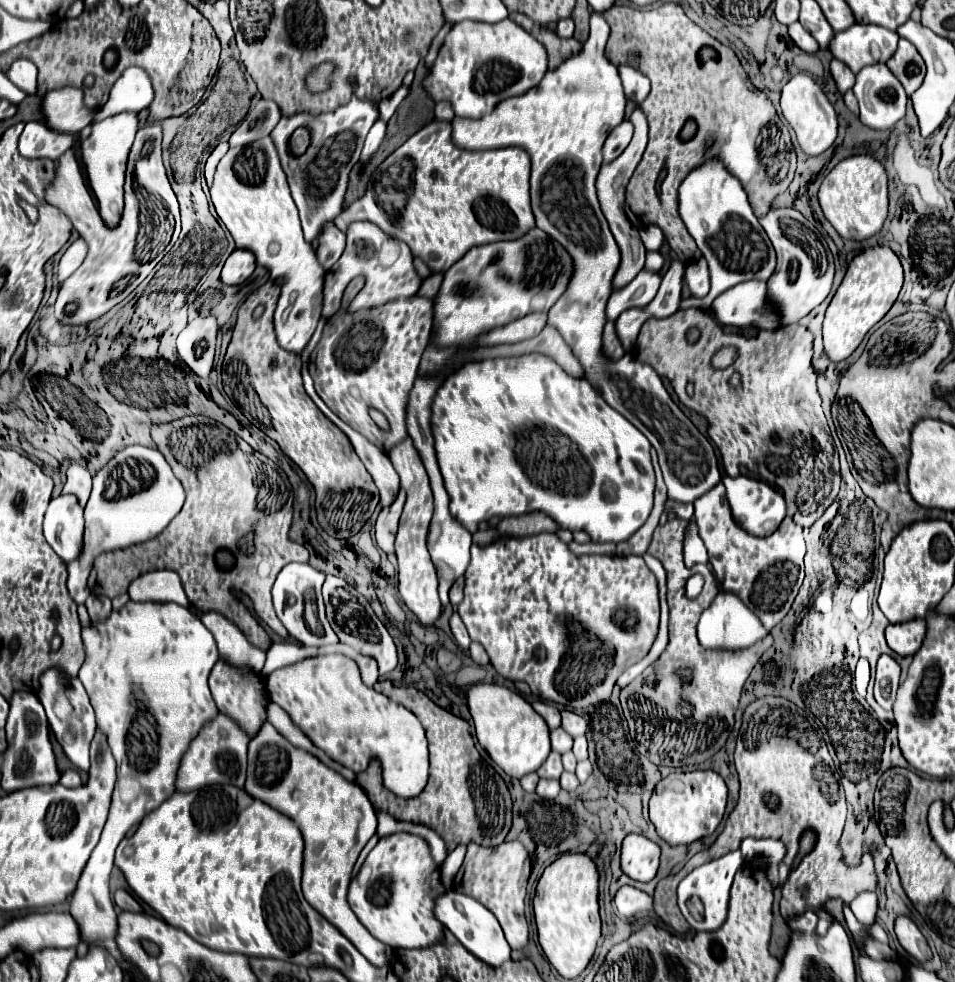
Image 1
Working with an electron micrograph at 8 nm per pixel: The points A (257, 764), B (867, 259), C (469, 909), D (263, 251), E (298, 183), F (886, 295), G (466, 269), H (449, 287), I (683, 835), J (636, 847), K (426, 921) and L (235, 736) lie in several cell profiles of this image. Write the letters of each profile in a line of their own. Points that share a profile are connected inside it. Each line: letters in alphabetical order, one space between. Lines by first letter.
A
B F
C
D
E
G H
I
J
K
L

